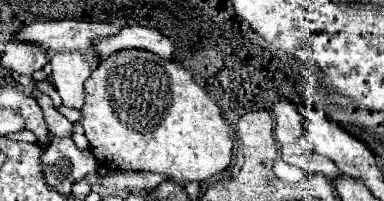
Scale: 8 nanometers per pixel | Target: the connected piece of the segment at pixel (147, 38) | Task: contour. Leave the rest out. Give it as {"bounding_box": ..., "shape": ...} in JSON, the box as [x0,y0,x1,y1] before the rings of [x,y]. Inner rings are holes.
{"bounding_box":[93,25,177,59],"shape":[[[141,25],[123,27],[115,37],[107,37],[105,41],[99,41],[93,47],[93,51],[99,55],[99,59],[103,59],[119,49],[131,49],[131,47],[147,49],[151,53],[157,53],[163,59],[171,59],[177,53],[177,47],[169,37],[165,37],[157,29],[149,29]]]}

